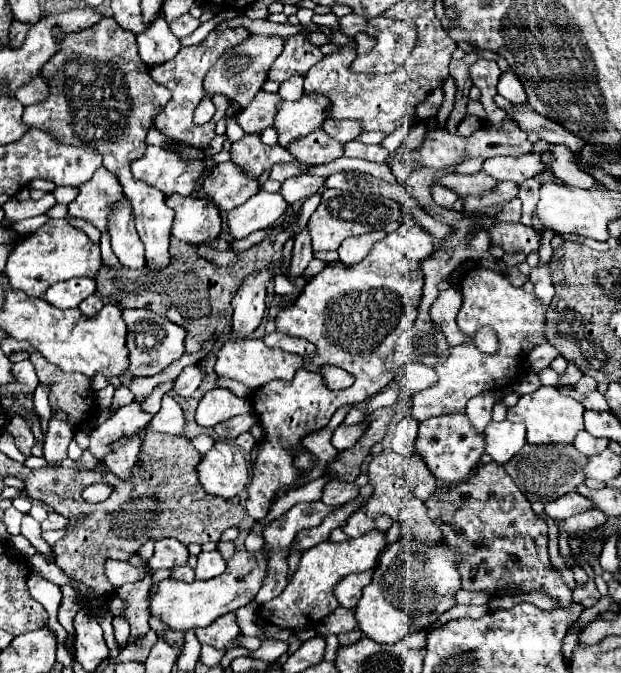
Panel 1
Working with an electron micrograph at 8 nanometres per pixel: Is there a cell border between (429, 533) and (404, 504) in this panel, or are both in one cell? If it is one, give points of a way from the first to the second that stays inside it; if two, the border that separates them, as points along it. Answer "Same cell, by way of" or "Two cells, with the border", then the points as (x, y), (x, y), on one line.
Same cell, by way of (419, 515)

